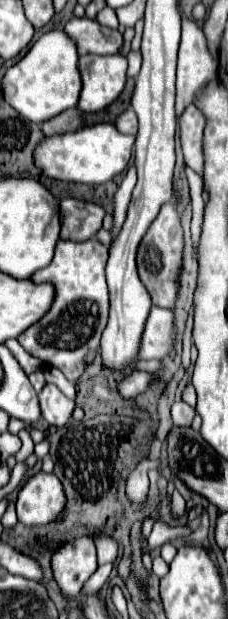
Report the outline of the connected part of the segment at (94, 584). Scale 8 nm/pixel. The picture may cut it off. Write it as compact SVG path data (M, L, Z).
M111 563L99 567L90 577L90 579L85 583L82 594L86 595L88 594L88 591L90 591L90 593L98 592L100 588L107 582L112 569L113 565Z

